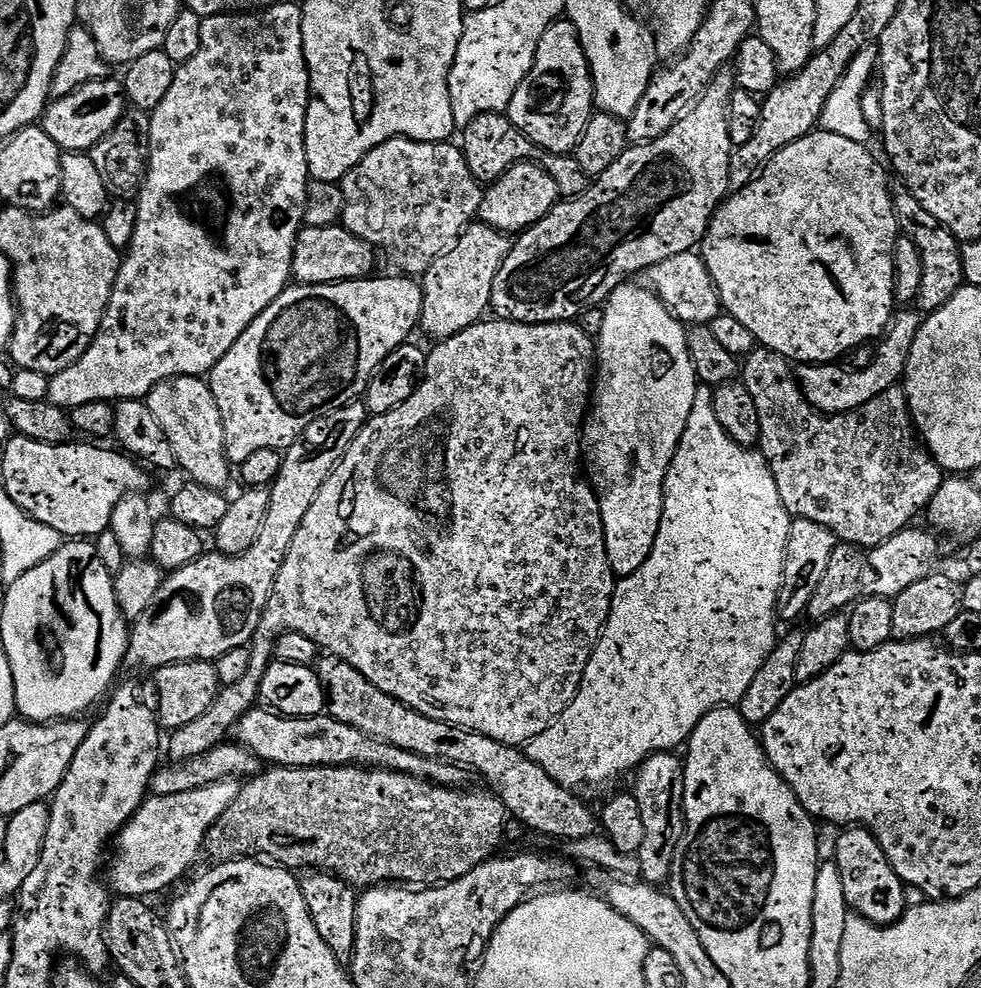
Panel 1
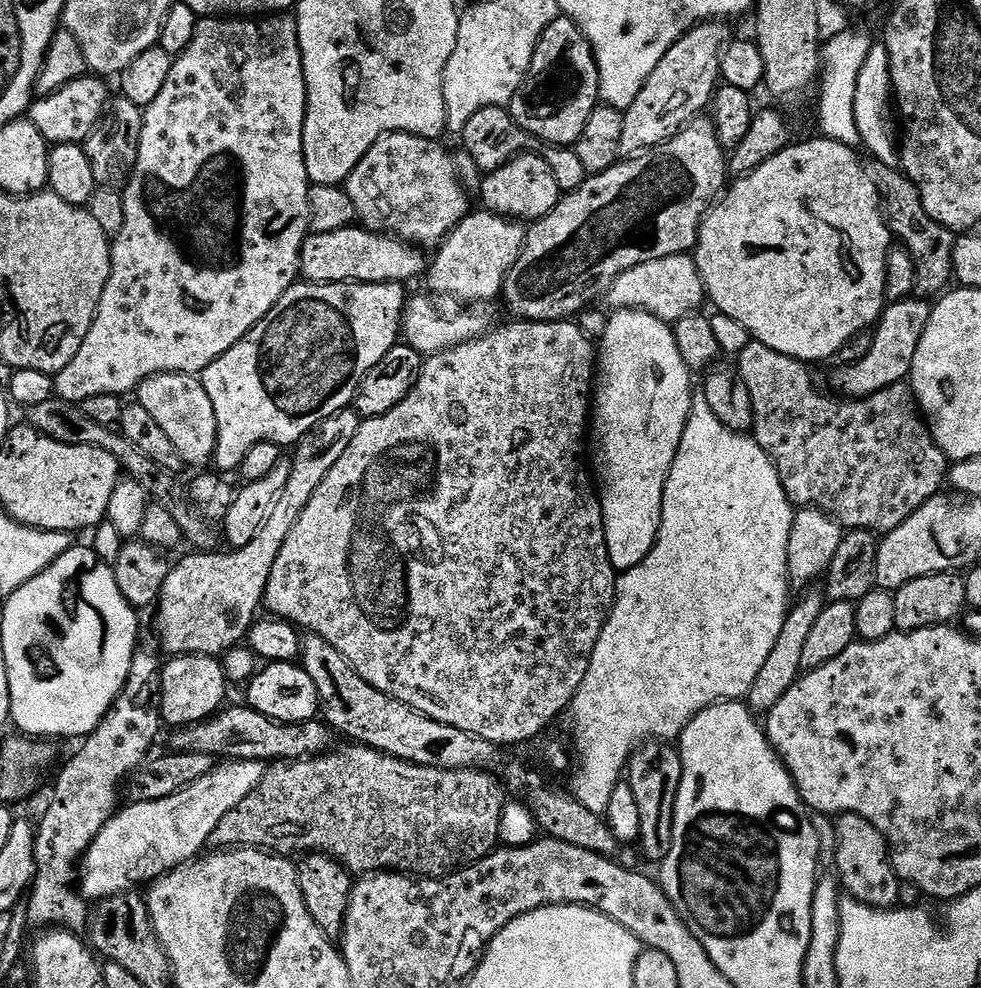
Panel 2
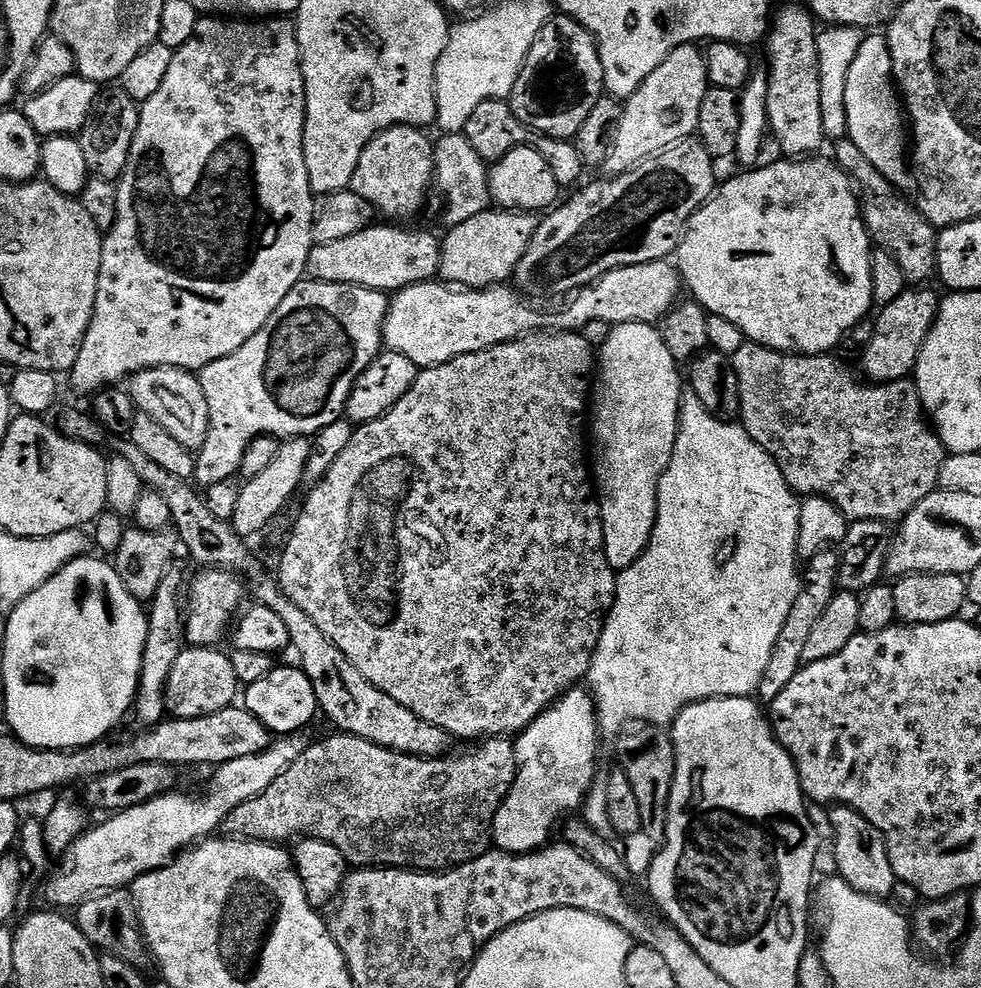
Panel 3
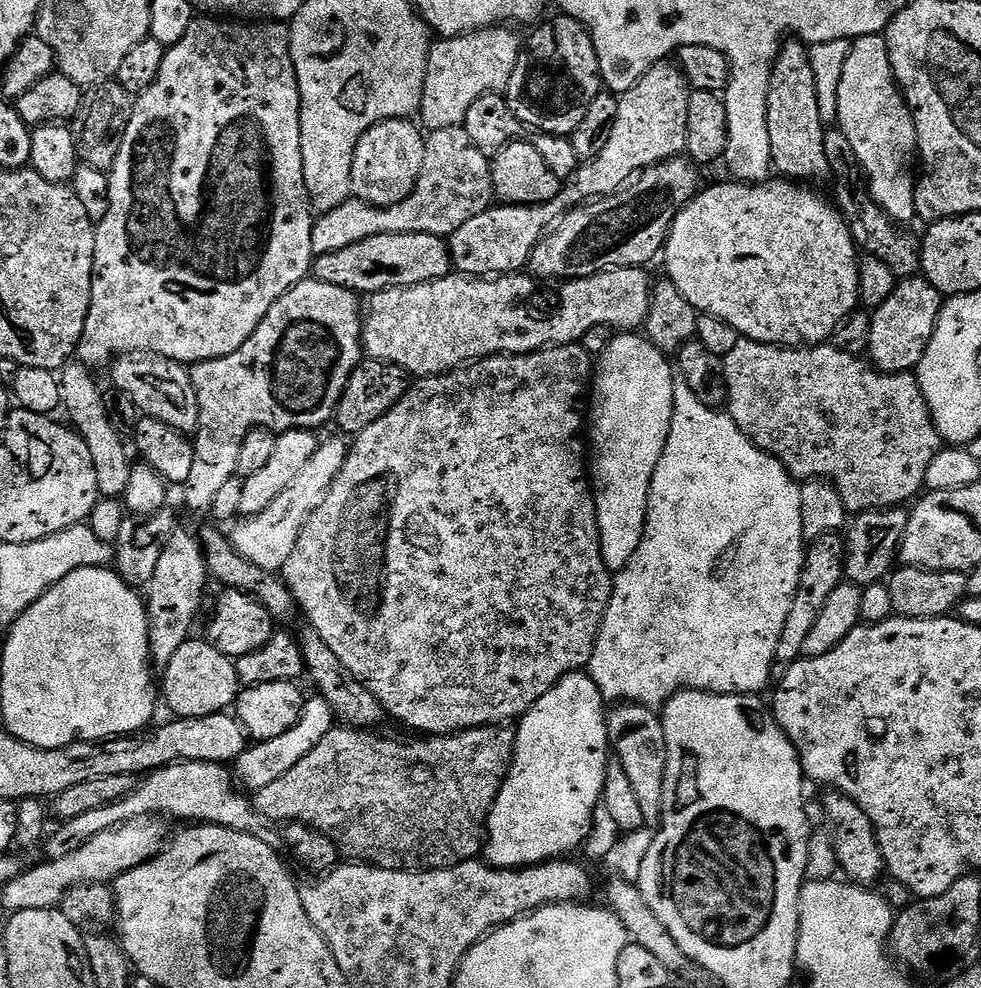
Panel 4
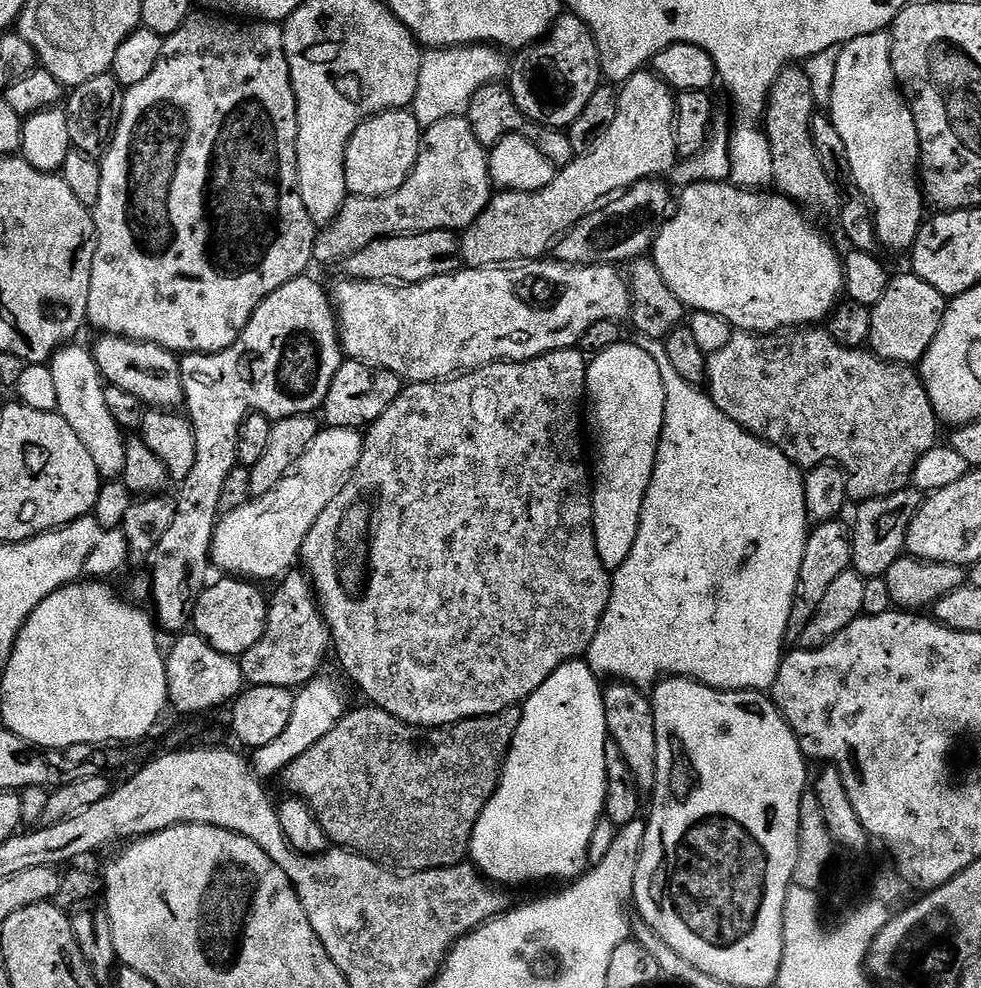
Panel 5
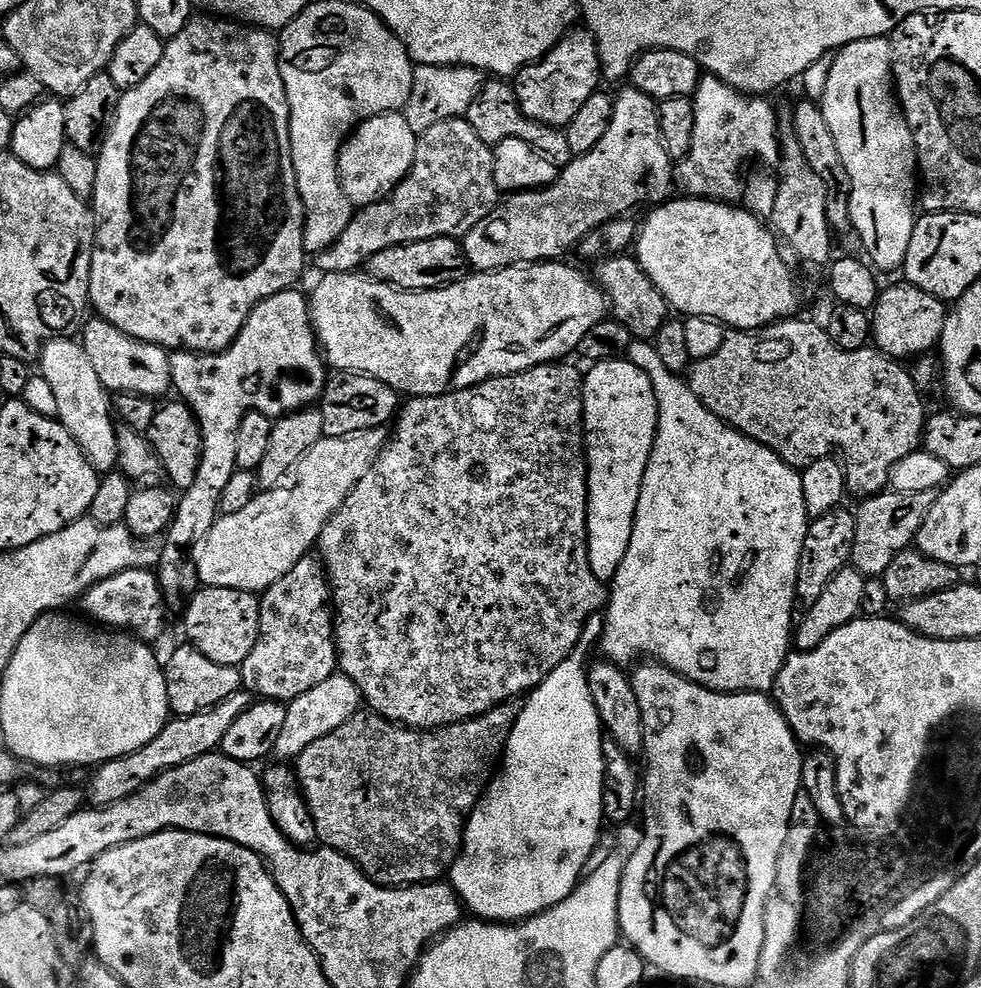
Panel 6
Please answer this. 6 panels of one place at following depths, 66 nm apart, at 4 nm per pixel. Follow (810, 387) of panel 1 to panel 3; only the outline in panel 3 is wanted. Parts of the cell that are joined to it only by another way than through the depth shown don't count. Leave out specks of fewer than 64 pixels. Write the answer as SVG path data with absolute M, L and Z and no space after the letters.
M928 286L909 287L901 296L894 298L890 306L879 309L880 317L875 317L876 329L872 340L868 344L868 349L862 353L865 372L863 375L871 383L889 384L895 380L909 379L915 373L918 354L940 309L941 297L935 296L930 289Z

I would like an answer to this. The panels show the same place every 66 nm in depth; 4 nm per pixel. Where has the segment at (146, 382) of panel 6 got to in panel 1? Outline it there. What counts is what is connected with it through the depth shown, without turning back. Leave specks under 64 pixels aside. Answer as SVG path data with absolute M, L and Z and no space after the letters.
M175 376L150 390L146 397L150 406L150 414L158 418L158 426L162 426L166 438L170 442L170 450L174 450L174 458L179 471L184 471L193 484L227 489L227 484L234 480L234 465L228 461L226 454L226 430L222 426L222 410L218 410L218 402L214 402L212 385L207 379L198 376Z

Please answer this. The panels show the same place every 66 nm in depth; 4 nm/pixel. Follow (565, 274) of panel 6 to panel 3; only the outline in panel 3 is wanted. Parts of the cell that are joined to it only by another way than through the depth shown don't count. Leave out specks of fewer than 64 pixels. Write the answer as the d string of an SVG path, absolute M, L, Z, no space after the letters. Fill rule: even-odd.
M655 260L634 266L610 270L593 284L571 293L568 305L549 318L547 327L562 332L580 330L588 322L603 321L611 326L618 324L651 324L663 320L670 309L681 299L682 281L675 263ZM444 282L411 284L409 288L401 288L391 297L384 319L384 344L389 352L406 354L406 358L410 358L410 362L414 362L417 369L433 368L462 354L481 352L504 344L507 340L517 340L527 333L543 329L543 318L527 303L531 304L512 286L457 290Z

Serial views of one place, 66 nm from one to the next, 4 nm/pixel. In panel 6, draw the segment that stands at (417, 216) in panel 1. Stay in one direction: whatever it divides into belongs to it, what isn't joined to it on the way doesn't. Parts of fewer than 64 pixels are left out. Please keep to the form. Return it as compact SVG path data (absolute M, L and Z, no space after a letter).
M400 110L372 116L352 129L340 148L338 174L342 190L346 190L346 198L353 206L377 204L408 177L416 157L417 139L417 132L410 130L410 122Z

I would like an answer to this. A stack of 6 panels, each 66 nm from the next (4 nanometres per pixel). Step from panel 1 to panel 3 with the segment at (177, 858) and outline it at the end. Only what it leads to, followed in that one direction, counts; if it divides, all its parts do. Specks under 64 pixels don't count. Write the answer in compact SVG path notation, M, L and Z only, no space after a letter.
M293 734L277 739L264 752L246 754L246 758L234 758L234 762L226 762L215 769L216 772L208 780L204 792L197 796L187 796L181 790L173 790L165 795L154 798L142 806L134 806L125 812L109 815L97 828L89 827L83 836L68 847L63 853L60 865L52 872L52 877L42 884L42 896L49 900L51 907L56 910L75 909L83 900L109 890L124 890L142 874L168 864L176 859L181 852L191 849L197 842L211 837L223 825L224 820L242 802L250 802L250 798L258 798L274 778L278 778L287 768L308 749L309 741L300 734Z

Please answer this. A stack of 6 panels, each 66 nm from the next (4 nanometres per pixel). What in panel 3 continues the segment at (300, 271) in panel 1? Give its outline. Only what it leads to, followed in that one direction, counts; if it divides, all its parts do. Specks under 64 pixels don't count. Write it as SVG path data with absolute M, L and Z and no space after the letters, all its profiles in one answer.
M376 222L371 228L350 234L350 238L338 238L338 242L313 243L308 255L307 275L327 284L353 284L395 294L401 288L409 288L411 284L427 284L437 279L441 243L439 235L411 232L408 226Z

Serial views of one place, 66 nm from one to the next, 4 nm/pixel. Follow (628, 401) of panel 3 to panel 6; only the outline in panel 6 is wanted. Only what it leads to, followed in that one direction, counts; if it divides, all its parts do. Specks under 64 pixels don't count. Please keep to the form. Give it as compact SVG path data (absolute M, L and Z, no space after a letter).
M611 358L591 365L584 376L584 446L588 458L588 553L590 568L602 582L616 576L626 550L630 550L630 534L634 534L634 518L638 510L638 494L642 478L654 450L658 430L658 402L647 373L627 358Z

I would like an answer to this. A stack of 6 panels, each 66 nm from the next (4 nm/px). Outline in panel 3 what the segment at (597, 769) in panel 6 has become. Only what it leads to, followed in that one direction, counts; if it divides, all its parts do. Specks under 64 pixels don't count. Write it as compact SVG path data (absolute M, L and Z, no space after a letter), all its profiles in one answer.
M587 691L565 692L515 737L516 780L492 819L492 843L502 852L534 852L553 839L552 827L563 812L579 809L596 772L596 705Z

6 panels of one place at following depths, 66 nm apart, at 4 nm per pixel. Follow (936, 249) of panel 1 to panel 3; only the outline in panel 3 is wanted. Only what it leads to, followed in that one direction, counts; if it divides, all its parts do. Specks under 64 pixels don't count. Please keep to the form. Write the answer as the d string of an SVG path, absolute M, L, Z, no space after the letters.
M847 138L835 141L834 159L836 165L852 177L853 185L858 189L860 198L860 215L864 218L864 224L868 228L873 245L877 249L886 250L902 266L902 274L905 281L912 286L924 286L929 283L928 279L937 275L936 270L936 238L937 229L920 213L919 207L912 204L907 195L897 192L870 162L866 162L866 154L854 146L854 142Z

